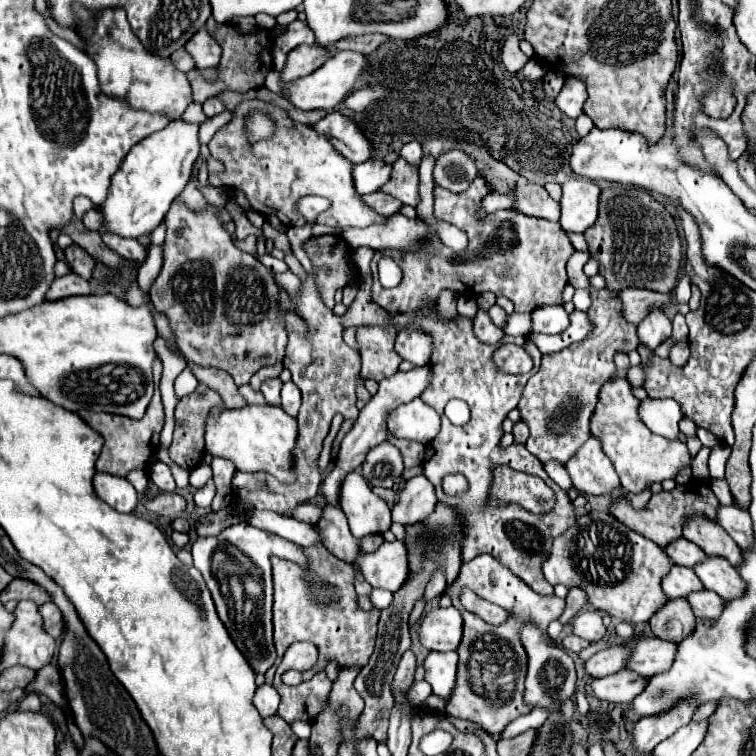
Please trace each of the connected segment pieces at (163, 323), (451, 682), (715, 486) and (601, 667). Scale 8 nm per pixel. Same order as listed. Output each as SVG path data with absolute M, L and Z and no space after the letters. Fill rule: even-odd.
M153 310L153 316L155 316L155 322L157 322L157 332L159 332L159 336L163 336L163 338L167 338L167 340L173 342L173 332L171 332L167 320L165 320L159 312L155 312L155 310Z
M431 652L425 658L425 680L431 684L433 694L449 698L455 688L457 674L457 652Z
M723 478L723 480L711 480L711 482L709 482L709 486L711 486L711 490L715 492L715 496L719 498L721 506L729 506L729 504L737 506L737 502L735 502L735 498L733 498L733 494L731 494L729 484L727 484L727 480L725 480L725 478Z
M625 644L613 646L613 648L601 650L595 656L591 656L587 660L585 668L593 678L609 676L609 674L615 674L615 672L623 670L627 666L627 662L629 662L629 656L631 656L631 648L629 646L625 646Z

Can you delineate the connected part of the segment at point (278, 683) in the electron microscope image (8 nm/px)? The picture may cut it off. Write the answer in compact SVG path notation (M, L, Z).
M276 670L273 686L281 696L279 716L287 724L293 724L297 720L313 724L317 714L323 710L323 704L329 696L331 684L333 682L327 678L327 674L319 672L309 682L303 682L299 686L291 688L291 686L283 684L281 670Z

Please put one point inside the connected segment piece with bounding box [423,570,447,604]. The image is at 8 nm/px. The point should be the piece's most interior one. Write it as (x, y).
(435, 588)

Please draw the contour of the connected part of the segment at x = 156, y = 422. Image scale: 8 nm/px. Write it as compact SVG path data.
M155 390L151 404L141 420L133 420L133 418L119 416L119 414L105 414L105 412L97 414L89 410L81 410L79 416L91 428L95 428L95 432L99 432L105 438L105 446L97 460L97 472L109 472L113 476L127 476L131 470L143 470L145 464L153 460L157 446L159 446L159 432L163 428L163 418L165 418L159 390Z

